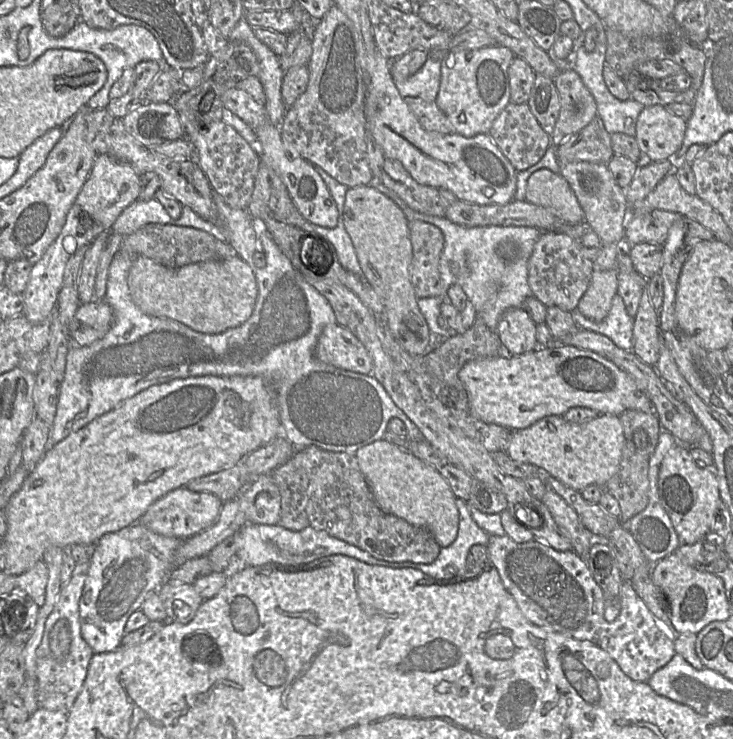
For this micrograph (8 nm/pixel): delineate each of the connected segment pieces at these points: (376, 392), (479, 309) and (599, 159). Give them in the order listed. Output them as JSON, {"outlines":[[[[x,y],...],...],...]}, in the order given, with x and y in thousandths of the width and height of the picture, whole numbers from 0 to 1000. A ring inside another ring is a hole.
{"outlines":[[[[352,307],[351,333],[362,344],[363,359],[352,363],[340,357],[352,386],[352,401],[344,426],[327,441],[293,453],[267,449],[240,433],[194,422],[181,409],[173,383],[181,346],[187,345],[164,337],[149,359],[142,401],[142,407],[154,422],[153,440],[143,455],[128,464],[95,471],[87,513],[80,521],[75,566],[68,576],[67,605],[206,522],[271,509],[352,509],[371,518],[378,530],[385,574],[383,591],[392,594],[404,609],[432,604],[445,610],[484,616],[490,606],[521,594],[529,583],[531,568],[539,564],[551,572],[558,595],[577,594],[573,582],[536,544],[523,521],[508,506],[468,501],[432,486],[430,472],[441,445],[458,436],[449,407],[400,361],[360,307]]],[[[512,242],[512,250],[547,281],[557,300],[574,298],[593,304],[604,315],[606,336],[599,353],[603,398],[598,402],[570,403],[572,418],[584,438],[585,447],[592,453],[593,461],[603,463],[614,453],[611,442],[599,440],[598,428],[600,414],[607,409],[611,391],[617,386],[626,386],[632,391],[638,406],[645,411],[651,428],[656,428],[670,447],[677,447],[678,437],[689,421],[696,417],[712,415],[716,405],[726,399],[720,384],[719,359],[729,332],[741,313],[731,307],[704,304],[633,307],[607,294],[583,291],[562,284],[540,261],[523,252],[518,242]],[[686,326],[700,326],[709,337],[708,348],[700,356],[689,357],[678,342],[678,334]],[[614,355],[636,356],[641,361],[641,371],[637,375],[618,371]]],[[[813,157],[799,172],[759,198],[759,211],[764,222],[784,218],[829,222],[838,211],[834,181]]]]}

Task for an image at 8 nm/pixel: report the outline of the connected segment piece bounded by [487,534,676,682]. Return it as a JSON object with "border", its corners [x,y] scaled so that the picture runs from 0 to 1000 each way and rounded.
{"border":[[[689,723],[667,725],[664,747],[667,763],[675,767],[688,796],[700,808],[708,825],[722,842],[786,866],[808,869],[827,881],[864,922],[883,923],[889,912],[909,900],[922,884],[914,858],[894,838],[858,786],[850,785],[846,793],[846,829],[838,840],[827,840],[821,798],[802,770],[798,755],[780,744],[761,746],[733,729],[705,735]]]}

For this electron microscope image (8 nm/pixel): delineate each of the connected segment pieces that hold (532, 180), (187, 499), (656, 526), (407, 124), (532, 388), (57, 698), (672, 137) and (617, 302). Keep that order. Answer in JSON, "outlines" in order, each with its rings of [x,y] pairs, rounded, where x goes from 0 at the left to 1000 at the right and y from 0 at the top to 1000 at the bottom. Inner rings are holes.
{"outlines":[[[[746,227],[727,233],[718,250],[716,272],[739,279],[775,302],[794,302],[797,288],[774,244]]],[[[251,658],[211,678],[187,706],[217,724],[255,731],[291,710],[303,685],[304,679],[293,670],[281,666],[263,666]]],[[[906,581],[900,585],[894,609],[885,620],[884,682],[877,691],[859,701],[855,706],[849,706],[853,714],[861,721],[865,731],[869,733],[881,758],[888,763],[894,763],[903,755],[915,750],[929,736],[926,727],[918,714],[915,702],[902,682],[898,667],[898,644],[902,627],[913,609],[922,604],[924,599],[925,597],[914,585],[907,583]]],[[[517,68],[508,78],[498,131],[498,157],[503,179],[521,200],[525,214],[542,217],[570,248],[596,256],[614,257],[629,272],[647,276],[690,276],[701,271],[704,258],[704,229],[688,211],[666,180],[634,185],[623,180],[593,180],[581,176],[546,129],[532,95],[532,83]]],[[[754,467],[753,470],[733,471],[727,475],[708,480],[694,480],[686,478],[679,482],[643,487],[636,490],[628,499],[628,502],[625,503],[625,512],[630,517],[637,530],[640,553],[647,563],[662,572],[678,574],[696,582],[719,579],[745,563],[768,563],[778,552],[787,549],[809,553],[817,560],[836,560],[843,563],[858,553],[872,555],[881,559],[892,558],[891,548],[885,539],[877,529],[872,526],[865,513],[853,502],[847,501],[832,487],[819,482],[809,475],[787,471],[778,467]]],[[[123,762],[105,763],[95,785],[86,792],[71,829],[63,839],[59,862],[49,880],[50,953],[53,958],[93,966],[115,926],[128,886],[113,865],[108,835],[112,805]]],[[[881,143],[869,160],[866,187],[880,217],[900,219],[920,215],[930,198],[936,175],[937,164],[918,154],[909,143]]],[[[843,396],[835,406],[829,426],[820,436],[810,436],[799,430],[787,417],[778,424],[789,444],[821,452],[847,472],[864,474],[865,430],[857,425]]]]}

